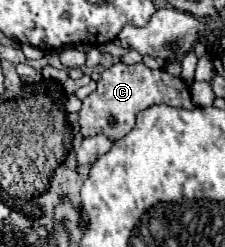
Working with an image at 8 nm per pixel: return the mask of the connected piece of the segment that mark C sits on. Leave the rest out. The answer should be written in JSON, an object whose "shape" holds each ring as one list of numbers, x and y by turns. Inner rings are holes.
{"shape":[[116,62,100,74,98,88,88,98,82,100,82,108,78,112,80,132,84,138,104,134,110,140,118,140,134,128,136,114,154,104,168,104,186,110,196,108,196,104,190,98,188,86,178,76,172,76,166,70,152,70,142,62,140,64]]}

